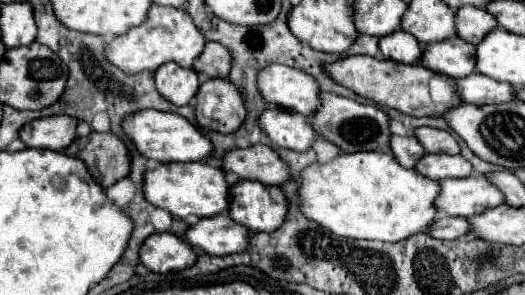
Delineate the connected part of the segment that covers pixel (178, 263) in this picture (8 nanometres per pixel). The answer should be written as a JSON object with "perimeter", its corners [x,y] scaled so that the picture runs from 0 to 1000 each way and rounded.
{"perimeter":[[[299,790],[276,810],[269,837],[269,892],[295,925],[356,912],[375,885],[375,858],[349,803],[330,790]]]}

